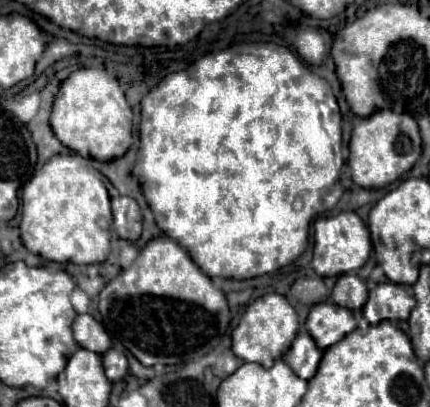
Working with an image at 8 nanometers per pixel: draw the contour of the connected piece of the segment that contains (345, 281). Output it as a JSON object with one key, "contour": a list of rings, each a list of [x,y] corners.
{"contour":[[[343,274],[335,282],[335,288],[331,292],[331,300],[339,306],[345,306],[349,310],[359,310],[367,302],[367,288],[365,282],[357,274]]]}

